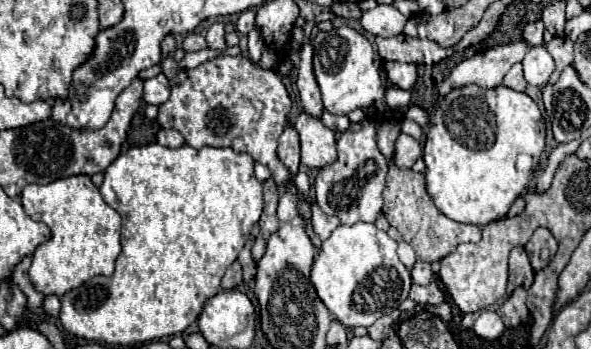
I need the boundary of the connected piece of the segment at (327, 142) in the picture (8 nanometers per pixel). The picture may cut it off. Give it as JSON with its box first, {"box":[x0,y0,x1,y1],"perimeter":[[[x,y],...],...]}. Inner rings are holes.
{"box":[295,112,337,168],"perimeter":[[[303,112],[295,122],[295,130],[299,132],[299,140],[301,140],[303,166],[323,168],[337,160],[335,134],[327,126],[323,126],[321,120]]]}

